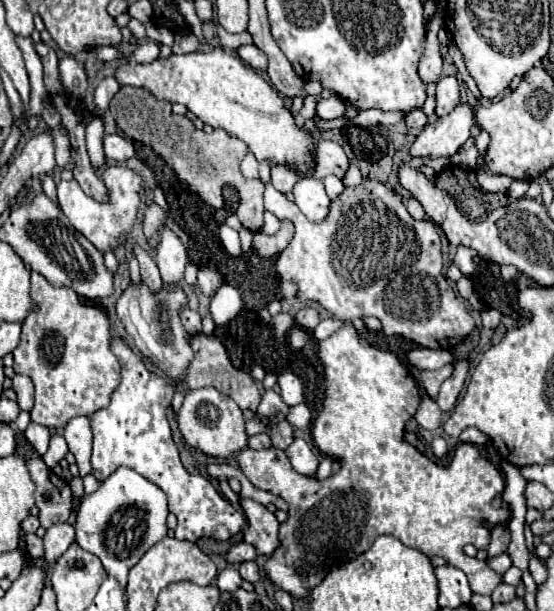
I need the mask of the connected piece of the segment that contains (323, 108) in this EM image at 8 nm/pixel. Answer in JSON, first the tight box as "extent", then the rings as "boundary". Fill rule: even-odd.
{"extent":[317,97,345,119],"boundary":[[[329,97],[329,99],[321,99],[317,103],[317,115],[321,119],[337,119],[345,115],[345,103],[339,97]]]}

